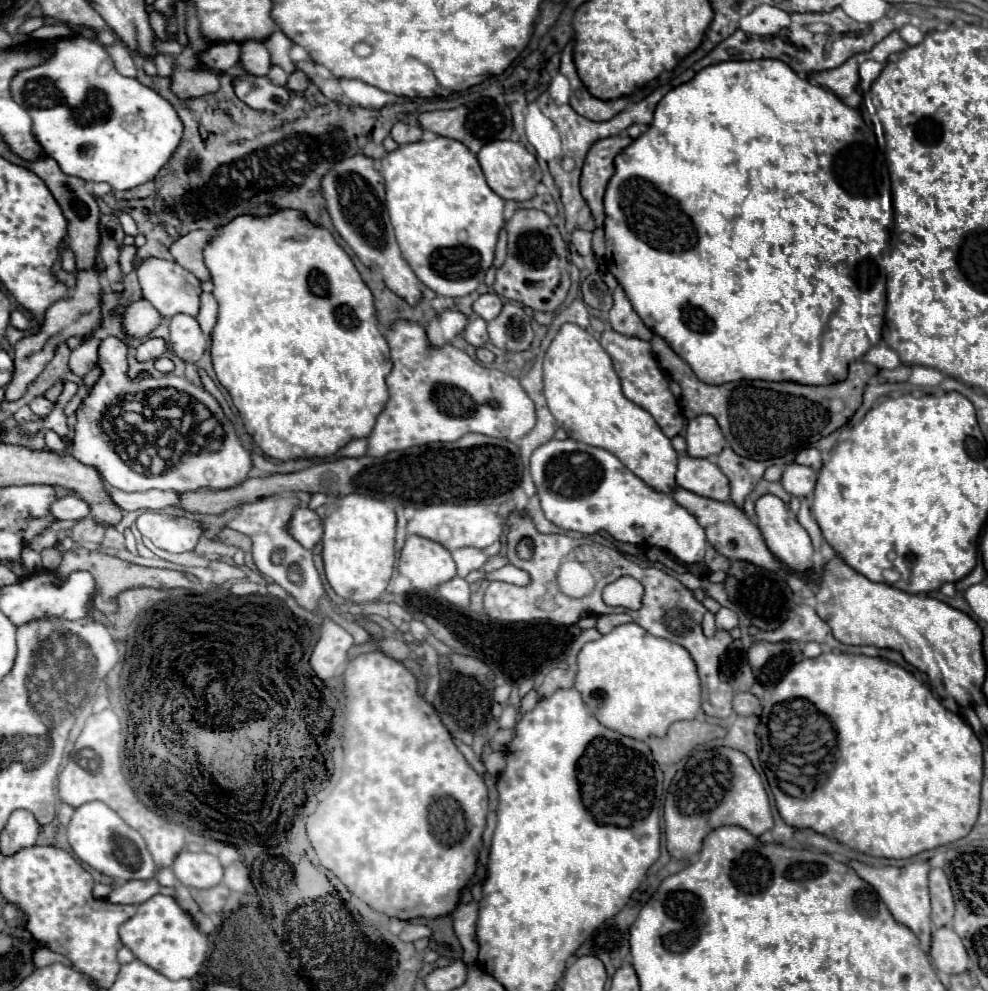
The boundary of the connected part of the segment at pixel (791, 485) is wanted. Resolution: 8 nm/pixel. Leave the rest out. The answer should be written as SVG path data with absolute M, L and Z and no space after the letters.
M790 464L782 474L782 486L792 496L808 496L816 486L816 472L808 466Z

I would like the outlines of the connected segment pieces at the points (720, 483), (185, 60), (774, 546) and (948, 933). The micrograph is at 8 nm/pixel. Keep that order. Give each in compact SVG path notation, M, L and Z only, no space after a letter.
M680 454L676 484L684 490L696 492L698 496L706 496L712 500L728 502L730 496L728 478L708 458L692 458L688 454Z
M186 2L186 4L188 4L186 32L188 32L190 44L184 48L184 52L180 56L168 56L168 54L154 56L158 74L172 76L172 90L182 100L202 96L208 92L216 92L220 88L220 78L214 72L196 70L196 64L200 62L200 58L196 54L206 50L208 44L204 42L204 38L198 32L198 18L196 18L194 4L192 2Z
M772 494L762 496L756 502L756 516L758 516L758 528L764 536L764 542L778 562L782 562L790 572L810 572L816 568L814 548L812 548L808 532L794 518L788 516L788 508L778 496L772 496Z
M936 928L932 934L932 964L946 974L964 974L968 970L968 952L952 928Z

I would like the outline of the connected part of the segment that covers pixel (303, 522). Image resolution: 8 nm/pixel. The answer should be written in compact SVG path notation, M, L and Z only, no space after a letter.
M298 508L290 522L292 536L308 550L312 550L322 540L322 518L318 522L318 514L310 508Z

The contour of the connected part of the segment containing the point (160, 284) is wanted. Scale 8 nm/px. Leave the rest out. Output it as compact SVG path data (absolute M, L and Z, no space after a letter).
M146 258L140 260L136 266L138 280L144 292L144 298L162 314L162 316L176 316L176 314L188 314L192 318L198 316L200 310L200 294L202 294L202 282L192 276L192 272L180 268L180 264L170 262L170 260L160 260L160 258Z

